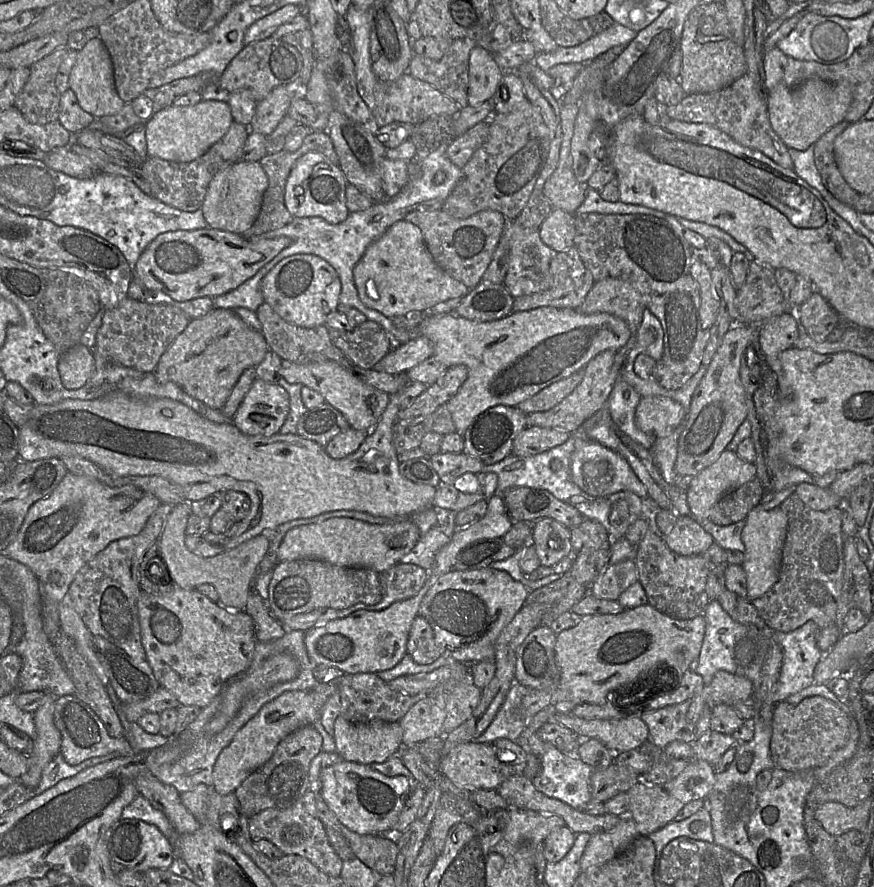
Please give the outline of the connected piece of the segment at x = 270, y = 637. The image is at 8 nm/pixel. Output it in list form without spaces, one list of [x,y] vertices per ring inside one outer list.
[[[251,590],[244,611],[252,618],[257,642],[271,642],[282,638],[286,629],[271,613],[267,601]]]

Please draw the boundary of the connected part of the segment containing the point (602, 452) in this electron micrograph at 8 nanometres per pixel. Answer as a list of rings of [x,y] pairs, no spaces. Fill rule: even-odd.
[[[583,435],[575,437],[570,468],[573,482],[591,497],[607,497],[620,491],[628,491],[642,499],[647,498],[646,486],[639,480],[624,457]]]

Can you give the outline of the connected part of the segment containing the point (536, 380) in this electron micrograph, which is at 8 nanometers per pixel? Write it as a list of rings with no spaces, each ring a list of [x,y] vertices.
[[[550,306],[512,312],[489,322],[475,322],[448,313],[427,317],[416,330],[433,344],[433,356],[447,368],[464,365],[468,376],[457,393],[445,405],[451,413],[456,433],[463,436],[473,420],[495,406],[516,407],[549,385],[583,369],[596,355],[605,351],[618,351],[632,337],[627,323],[609,313],[583,314],[577,309]]]

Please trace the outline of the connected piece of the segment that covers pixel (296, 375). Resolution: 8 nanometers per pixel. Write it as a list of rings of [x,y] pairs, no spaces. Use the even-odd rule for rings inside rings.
[[[330,360],[307,364],[283,361],[281,376],[291,384],[301,383],[320,393],[324,397],[325,402],[337,409],[347,420],[349,426],[356,430],[370,432],[378,424],[389,402],[389,394],[366,385],[342,365]]]

